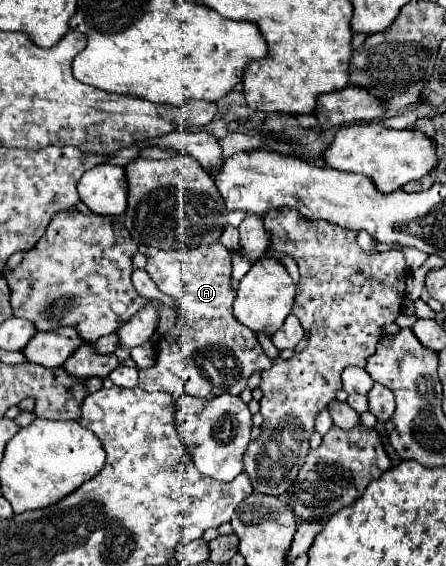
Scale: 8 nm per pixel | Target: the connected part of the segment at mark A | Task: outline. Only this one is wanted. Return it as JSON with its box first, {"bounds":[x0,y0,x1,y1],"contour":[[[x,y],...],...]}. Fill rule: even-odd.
{"bounds":[139,242,271,398],"contour":[[[213,242],[207,246],[195,246],[191,250],[149,250],[145,270],[157,284],[157,288],[175,298],[179,304],[181,318],[177,320],[175,328],[161,336],[157,344],[157,358],[155,364],[139,370],[139,386],[147,392],[169,392],[173,398],[183,394],[201,396],[201,398],[215,398],[221,394],[241,394],[247,388],[247,380],[255,370],[271,368],[271,360],[265,356],[257,336],[253,330],[243,326],[233,316],[233,300],[235,292],[231,290],[231,256],[229,250],[221,242]]]}

